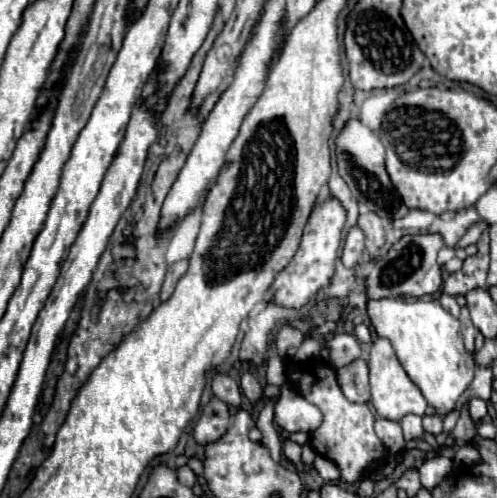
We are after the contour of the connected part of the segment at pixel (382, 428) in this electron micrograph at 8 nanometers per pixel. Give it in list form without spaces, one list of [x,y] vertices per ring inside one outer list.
[[[378,418],[376,424],[374,424],[374,430],[376,430],[376,434],[380,436],[380,440],[384,442],[384,446],[388,448],[390,454],[396,454],[406,446],[406,440],[402,436],[402,430],[400,430],[398,422],[392,422],[392,420],[386,420],[386,418]]]

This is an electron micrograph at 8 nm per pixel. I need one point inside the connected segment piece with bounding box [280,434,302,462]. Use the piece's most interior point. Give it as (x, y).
(291, 450)

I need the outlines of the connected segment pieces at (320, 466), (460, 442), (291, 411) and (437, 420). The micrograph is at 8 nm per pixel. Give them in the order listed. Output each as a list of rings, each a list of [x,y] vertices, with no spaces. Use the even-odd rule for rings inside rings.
[[[318,456],[318,458],[314,460],[314,468],[318,470],[318,474],[320,474],[326,482],[338,482],[338,478],[340,478],[340,472],[338,472],[336,464],[334,464],[332,460],[324,458],[324,456]]]
[[[468,402],[462,406],[460,410],[460,418],[456,422],[456,428],[452,432],[452,436],[456,438],[456,446],[466,446],[466,444],[474,444],[476,432],[474,432],[474,420],[468,412]]]
[[[284,384],[276,404],[276,424],[290,434],[312,434],[322,424],[322,412],[300,394],[296,394],[288,384]]]
[[[432,414],[432,416],[424,416],[424,430],[426,430],[428,434],[438,436],[438,434],[442,432],[442,418],[436,416],[436,414]]]

